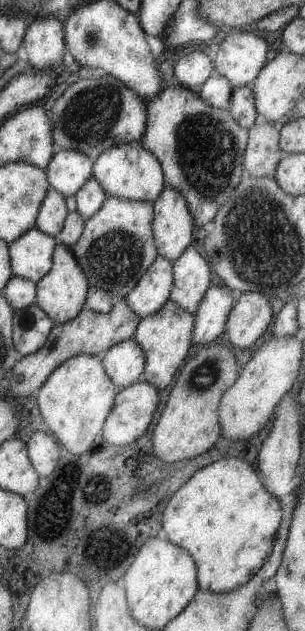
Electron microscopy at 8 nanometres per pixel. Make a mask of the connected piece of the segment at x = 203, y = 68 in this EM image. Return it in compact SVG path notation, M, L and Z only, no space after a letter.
M204 49L194 51L180 58L174 70L178 84L199 93L202 85L216 73L216 66Z

